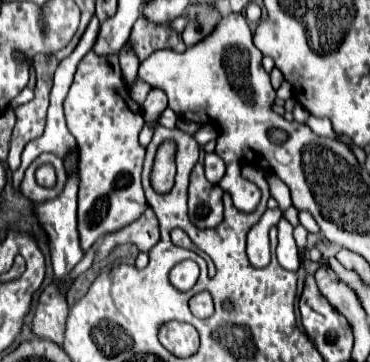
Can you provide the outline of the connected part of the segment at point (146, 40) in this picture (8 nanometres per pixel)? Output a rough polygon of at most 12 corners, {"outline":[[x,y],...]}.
{"outline":[[139,16],[131,36],[135,54],[145,60],[159,48],[185,50],[171,24]]}

